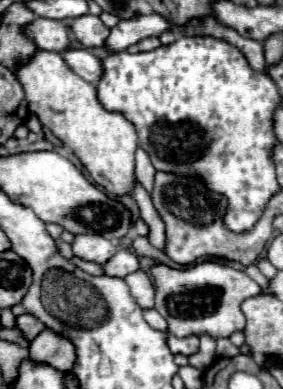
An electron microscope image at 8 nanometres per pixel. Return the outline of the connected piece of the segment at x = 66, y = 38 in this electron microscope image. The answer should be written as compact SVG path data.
M46 17L34 19L28 27L26 33L34 39L36 47L44 51L56 51L56 53L66 53L70 49L70 35L72 29L64 21L54 21Z

